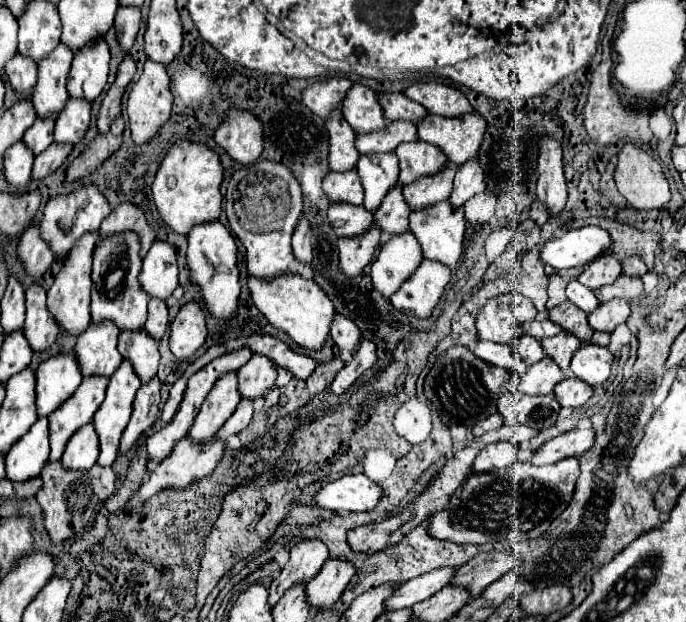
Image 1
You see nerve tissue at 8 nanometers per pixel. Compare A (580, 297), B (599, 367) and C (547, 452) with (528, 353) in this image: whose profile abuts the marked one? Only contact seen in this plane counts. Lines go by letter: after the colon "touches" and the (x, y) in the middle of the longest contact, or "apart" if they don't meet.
A: apart
B: apart
C: apart

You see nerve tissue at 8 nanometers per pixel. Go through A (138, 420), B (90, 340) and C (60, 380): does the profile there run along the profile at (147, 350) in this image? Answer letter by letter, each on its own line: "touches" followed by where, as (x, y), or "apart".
A: touches (149, 379)
B: touches (117, 345)
C: apart

